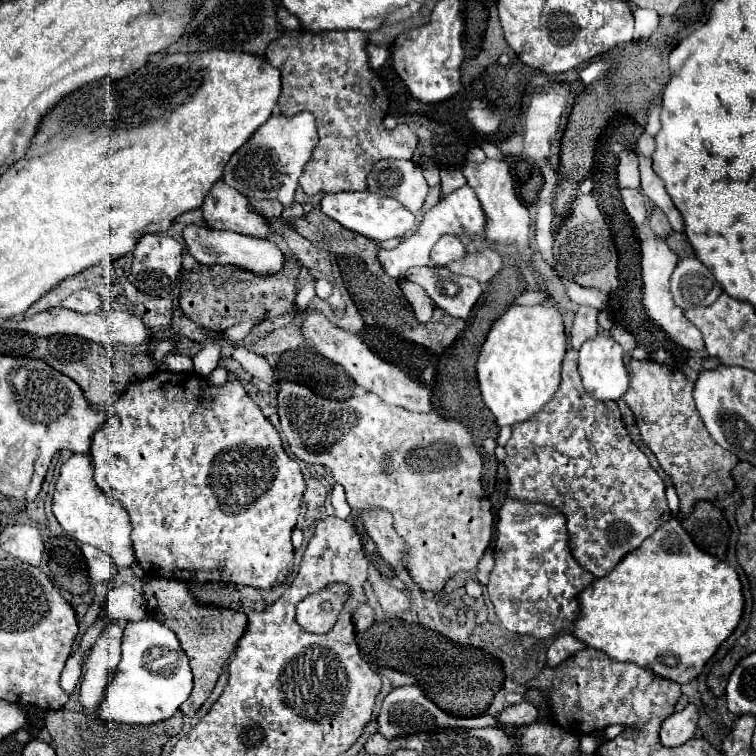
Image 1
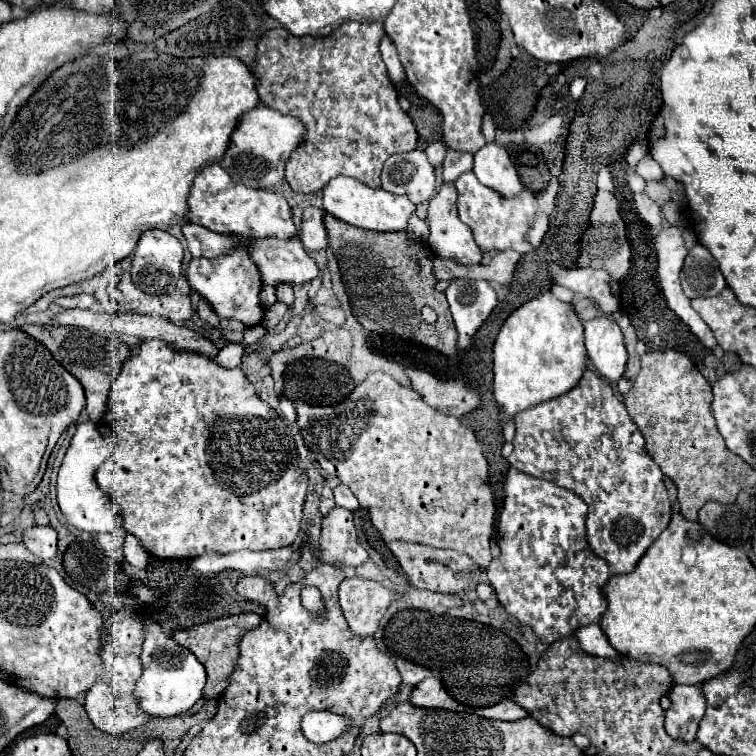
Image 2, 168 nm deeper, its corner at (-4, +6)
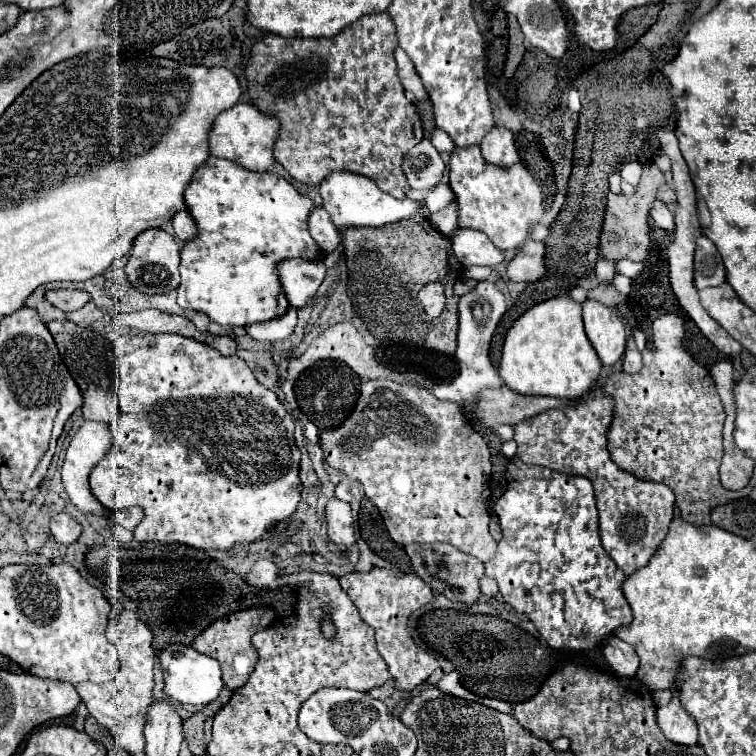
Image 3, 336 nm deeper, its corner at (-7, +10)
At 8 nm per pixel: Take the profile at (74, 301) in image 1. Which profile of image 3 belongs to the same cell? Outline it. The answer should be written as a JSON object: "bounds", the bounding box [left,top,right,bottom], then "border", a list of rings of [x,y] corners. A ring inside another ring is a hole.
{"bounds":[45,290,91,312],"border":[[[49,290],[45,294],[45,298],[59,310],[63,312],[71,312],[71,310],[79,310],[83,308],[89,300],[91,294],[81,292],[81,290]]]}

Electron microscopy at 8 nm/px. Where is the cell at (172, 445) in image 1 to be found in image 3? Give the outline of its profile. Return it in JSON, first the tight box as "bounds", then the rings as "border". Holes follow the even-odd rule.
{"bounds":[89,334,301,552],"border":[[[135,334],[135,336],[119,336],[113,340],[117,352],[117,400],[119,400],[119,416],[111,424],[113,432],[113,448],[103,456],[103,460],[93,468],[89,476],[91,492],[95,498],[109,510],[125,510],[129,506],[139,506],[145,518],[135,528],[137,542],[163,542],[163,544],[187,544],[201,550],[219,550],[227,552],[235,546],[249,546],[251,542],[261,540],[273,526],[287,522],[289,516],[297,510],[301,502],[301,482],[299,482],[299,460],[301,452],[295,444],[293,432],[295,424],[285,406],[277,400],[277,396],[257,382],[251,368],[239,356],[221,356],[215,348],[179,336],[179,334]]]}

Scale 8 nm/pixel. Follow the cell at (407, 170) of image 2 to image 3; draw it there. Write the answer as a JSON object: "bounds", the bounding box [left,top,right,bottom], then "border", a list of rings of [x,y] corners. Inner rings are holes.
{"bounds":[403,138,445,190],"border":[[[429,138],[415,144],[403,158],[403,172],[407,184],[415,190],[431,190],[443,178],[445,164]]]}

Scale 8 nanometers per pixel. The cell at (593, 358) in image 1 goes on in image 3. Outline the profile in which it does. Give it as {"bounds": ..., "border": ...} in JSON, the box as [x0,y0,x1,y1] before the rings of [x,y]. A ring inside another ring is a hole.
{"bounds":[583,300,627,366],"border":[[[585,300],[583,322],[585,322],[585,334],[593,344],[593,348],[597,350],[599,360],[605,366],[615,366],[623,358],[627,340],[625,326],[617,310],[595,300]]]}

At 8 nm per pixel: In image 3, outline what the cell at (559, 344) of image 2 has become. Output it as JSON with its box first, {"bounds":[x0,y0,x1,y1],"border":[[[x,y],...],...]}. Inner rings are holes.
{"bounds":[499,296,601,398],"border":[[[569,296],[549,298],[529,308],[507,330],[499,376],[503,384],[517,394],[579,398],[597,380],[599,370],[601,360],[583,330],[581,304],[573,302]]]}

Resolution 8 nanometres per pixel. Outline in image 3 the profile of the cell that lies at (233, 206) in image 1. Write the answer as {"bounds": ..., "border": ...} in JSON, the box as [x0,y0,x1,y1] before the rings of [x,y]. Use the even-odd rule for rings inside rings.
{"bounds":[177,156,321,326],"border":[[[213,156],[195,172],[185,190],[185,204],[197,222],[199,236],[187,242],[181,250],[181,284],[177,288],[177,304],[181,308],[205,312],[221,326],[247,326],[283,316],[289,304],[277,278],[277,264],[283,258],[321,258],[321,252],[307,228],[307,218],[315,204],[275,172],[249,172],[235,166],[231,160]]]}

